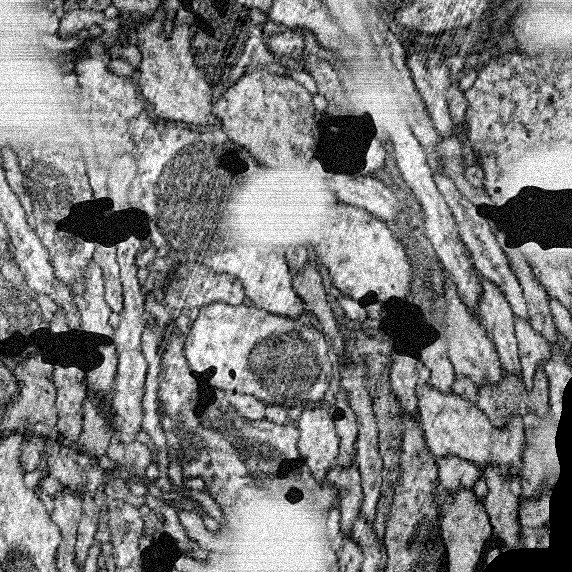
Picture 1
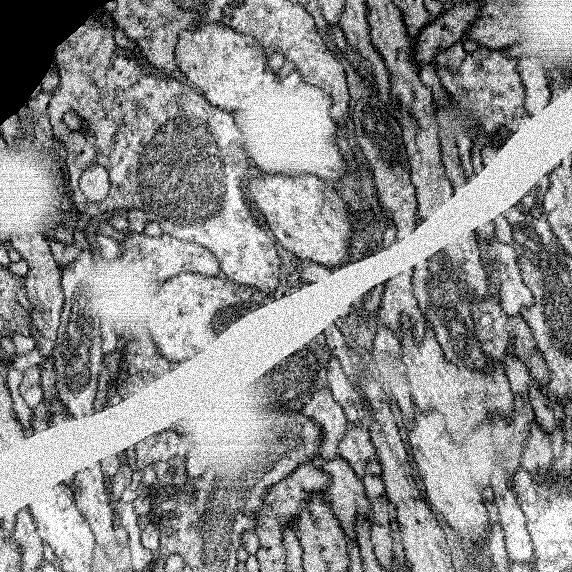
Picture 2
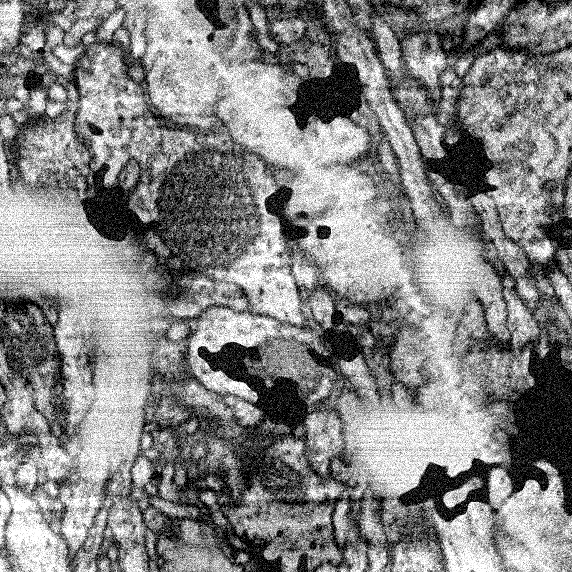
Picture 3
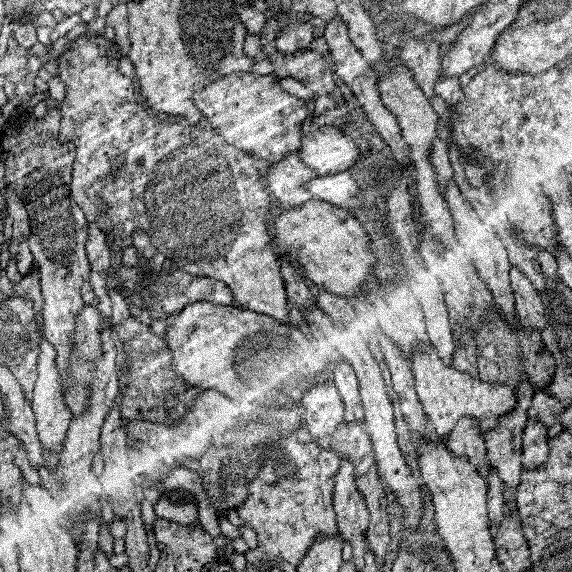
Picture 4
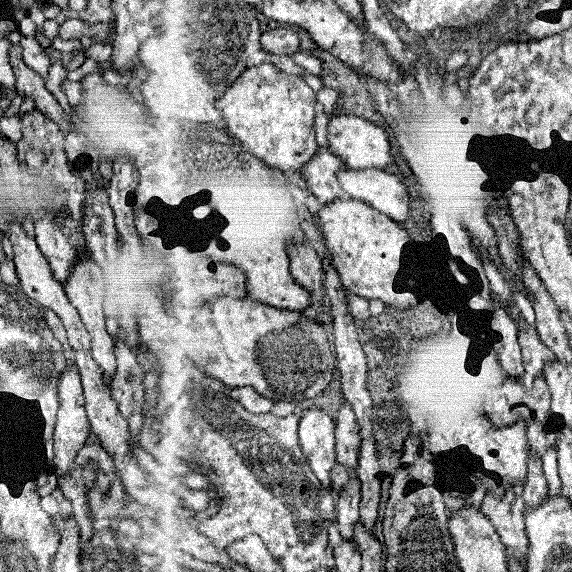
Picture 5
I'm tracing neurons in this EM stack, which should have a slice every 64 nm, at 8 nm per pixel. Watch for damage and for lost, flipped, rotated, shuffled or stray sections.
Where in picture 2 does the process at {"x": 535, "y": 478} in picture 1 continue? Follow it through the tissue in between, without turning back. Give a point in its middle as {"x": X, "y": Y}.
{"x": 538, "y": 455}

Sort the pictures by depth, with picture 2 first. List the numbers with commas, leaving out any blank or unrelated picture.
2, 4, 3, 1, 5

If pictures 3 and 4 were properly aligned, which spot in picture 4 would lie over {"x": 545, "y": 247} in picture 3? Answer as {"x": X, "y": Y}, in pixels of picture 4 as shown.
{"x": 558, "y": 251}

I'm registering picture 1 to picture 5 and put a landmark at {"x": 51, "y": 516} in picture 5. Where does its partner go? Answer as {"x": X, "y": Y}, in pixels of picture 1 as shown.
{"x": 51, "y": 507}

